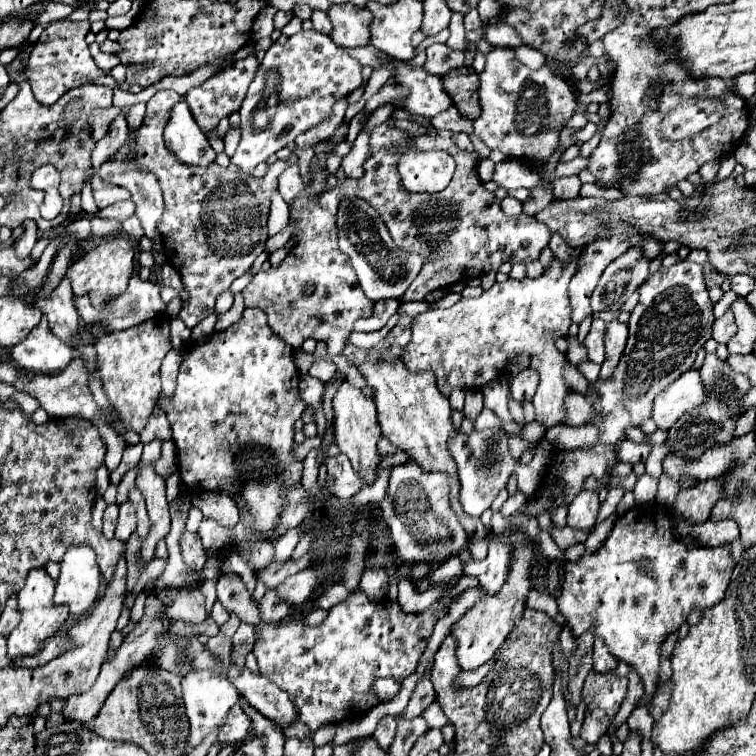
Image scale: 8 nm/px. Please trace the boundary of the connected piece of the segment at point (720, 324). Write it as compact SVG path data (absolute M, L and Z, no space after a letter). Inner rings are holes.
M726 311L720 319L715 319L712 337L714 337L718 343L726 343L732 335L734 335L734 317L732 317L730 311Z

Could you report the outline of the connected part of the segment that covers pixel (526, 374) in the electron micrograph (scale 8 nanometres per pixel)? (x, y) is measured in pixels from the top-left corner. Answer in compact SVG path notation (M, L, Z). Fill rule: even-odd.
M524 369L512 377L510 393L512 393L514 401L524 403L524 401L530 401L534 397L536 385L538 385L538 373L534 369Z

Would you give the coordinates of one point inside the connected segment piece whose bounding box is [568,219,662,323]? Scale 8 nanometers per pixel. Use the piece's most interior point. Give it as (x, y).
(597, 255)

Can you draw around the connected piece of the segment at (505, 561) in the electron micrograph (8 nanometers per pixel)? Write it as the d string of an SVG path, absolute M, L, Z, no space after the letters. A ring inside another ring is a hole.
M490 541L488 557L482 561L464 563L462 571L464 575L476 577L480 585L486 587L490 595L494 595L506 583L510 571L510 555L512 555L512 545L508 541Z

